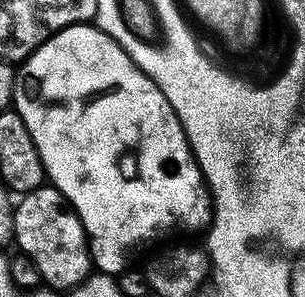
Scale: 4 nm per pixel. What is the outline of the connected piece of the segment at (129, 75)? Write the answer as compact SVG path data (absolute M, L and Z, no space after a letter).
M92 23L71 25L58 31L40 45L36 52L36 65L28 65L28 81L36 81L36 137L44 137L44 154L40 156L44 176L67 199L72 210L78 215L84 234L88 237L88 254L92 256L93 266L99 272L109 275L123 273L129 264L128 249L158 236L159 233L168 233L171 229L204 231L212 224L212 194L208 192L208 184L204 182L196 156L188 147L188 140L182 131L182 123L178 119L176 109L166 103L166 95L158 91L156 84L132 62L128 52L117 41L110 39L110 35L106 35Z

